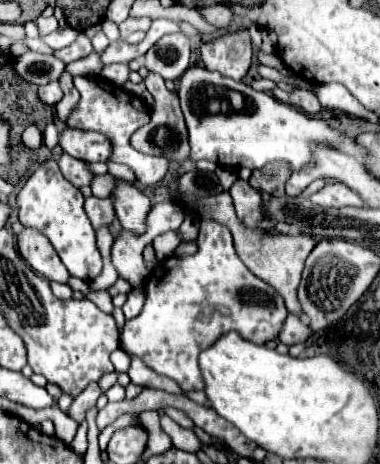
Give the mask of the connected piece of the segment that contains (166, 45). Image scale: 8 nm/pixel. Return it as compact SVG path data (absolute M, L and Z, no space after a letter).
M182 32L166 34L146 52L144 62L148 70L158 72L164 80L178 80L190 64L190 42Z

